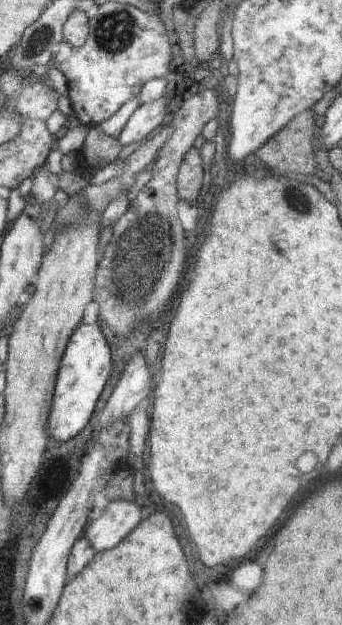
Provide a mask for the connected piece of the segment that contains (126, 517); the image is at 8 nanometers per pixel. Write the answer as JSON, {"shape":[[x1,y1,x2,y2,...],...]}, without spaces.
{"shape":[[111,501,99,519,90,521,91,525,85,531,85,539,97,553,113,549,141,524,147,511,143,509,143,505,139,507,139,503,143,501]]}

